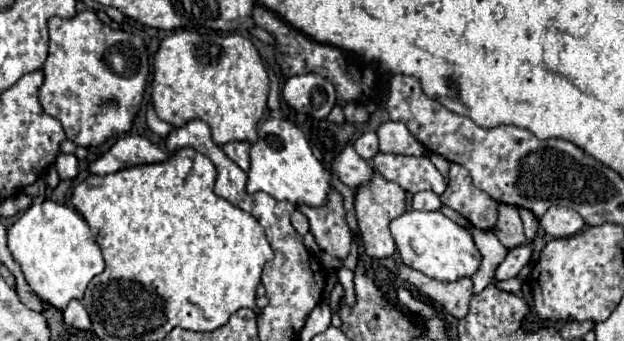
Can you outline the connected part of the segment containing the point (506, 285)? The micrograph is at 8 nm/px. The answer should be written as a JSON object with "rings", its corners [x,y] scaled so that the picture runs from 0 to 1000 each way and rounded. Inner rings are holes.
{"rings":[[[821,812],[821,818],[811,818],[811,824],[792,824],[792,836],[804,853],[817,853],[817,859],[830,859],[840,836],[840,824],[833,812]]]}

